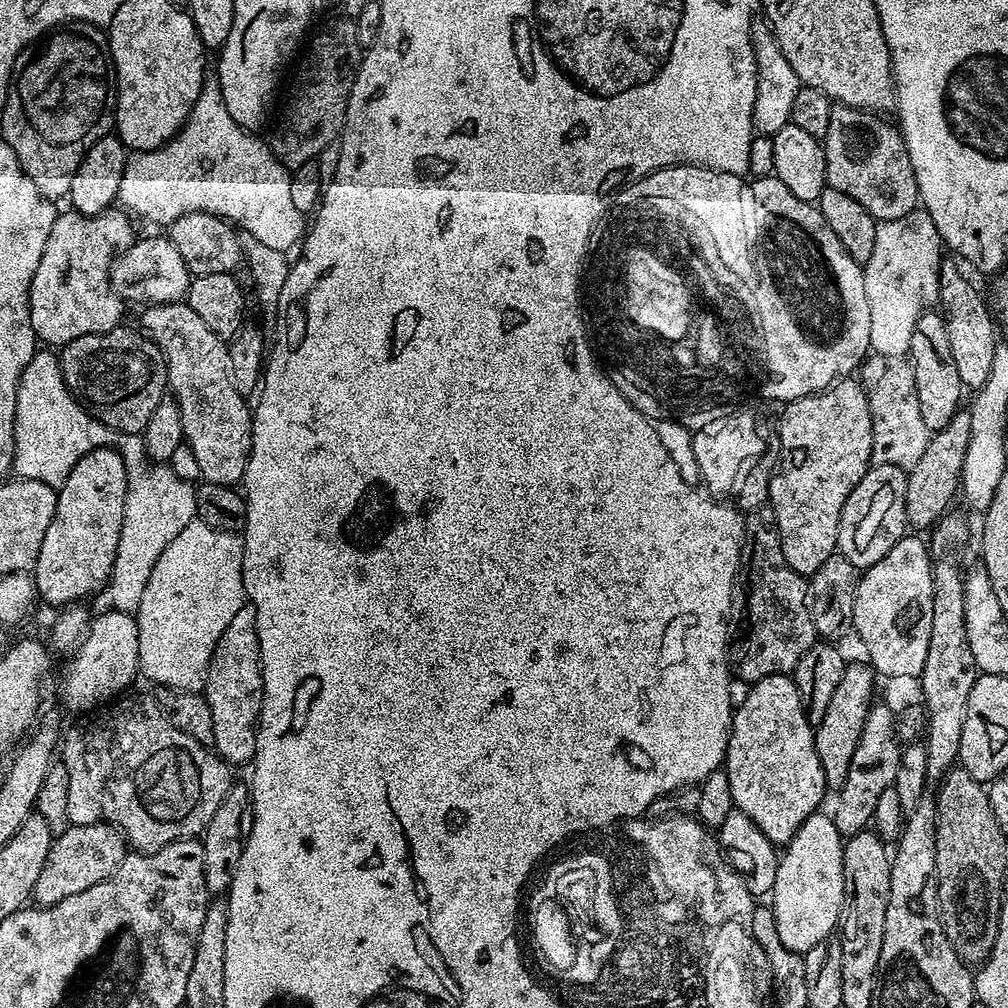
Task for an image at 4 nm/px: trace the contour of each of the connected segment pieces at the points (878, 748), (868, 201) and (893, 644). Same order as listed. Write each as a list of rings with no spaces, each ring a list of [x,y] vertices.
[[[873,703],[866,722],[862,726],[862,738],[858,738],[858,750],[850,758],[850,774],[838,790],[836,809],[830,812],[832,821],[838,826],[841,837],[847,838],[865,831],[871,825],[874,806],[882,790],[893,787],[898,774],[898,762],[902,751],[901,741],[896,736],[896,715],[886,705]]]
[[[836,104],[830,114],[830,127],[822,141],[826,158],[826,184],[842,194],[850,194],[854,202],[866,206],[866,210],[875,220],[893,220],[917,211],[920,191],[914,178],[914,166],[910,166],[910,154],[904,145],[900,129],[883,115],[868,112],[864,108],[851,108],[845,104]]]
[[[905,534],[886,558],[863,569],[854,594],[852,627],[868,651],[867,663],[881,677],[893,676],[896,680],[919,678],[922,666],[926,666],[926,649],[930,647],[930,614],[934,614],[933,557],[929,545],[916,536],[919,535]]]

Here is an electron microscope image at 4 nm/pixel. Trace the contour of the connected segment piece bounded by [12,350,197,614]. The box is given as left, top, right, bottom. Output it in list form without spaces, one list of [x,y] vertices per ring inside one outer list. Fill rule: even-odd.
[[[40,350],[36,357],[22,372],[22,378],[16,391],[16,429],[14,430],[14,458],[12,459],[12,472],[21,480],[37,480],[46,482],[51,488],[59,489],[66,482],[70,470],[90,450],[107,448],[109,444],[119,452],[128,471],[128,497],[124,503],[124,525],[122,536],[118,542],[118,550],[114,558],[112,572],[108,576],[106,593],[113,609],[118,612],[131,612],[135,614],[138,605],[142,603],[142,593],[146,590],[146,582],[150,582],[150,574],[162,555],[162,550],[190,526],[190,522],[197,519],[196,514],[196,488],[189,481],[178,478],[174,470],[167,463],[160,462],[153,466],[144,447],[144,437],[140,434],[116,434],[113,440],[108,440],[110,430],[102,421],[96,419],[66,386],[64,375],[60,369],[60,358],[55,351]]]

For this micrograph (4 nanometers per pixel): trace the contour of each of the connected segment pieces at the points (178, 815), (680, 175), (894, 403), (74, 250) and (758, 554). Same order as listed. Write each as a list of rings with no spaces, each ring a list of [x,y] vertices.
[[[125,695],[123,698],[109,703],[106,710],[104,710],[108,712],[101,711],[99,714],[96,714],[101,714],[101,716],[94,717],[85,728],[70,729],[68,737],[65,740],[63,737],[62,740],[62,762],[66,766],[66,774],[70,774],[70,794],[68,795],[69,821],[72,824],[98,824],[101,822],[113,824],[115,828],[119,828],[123,832],[125,841],[137,853],[143,854],[145,852],[162,850],[164,846],[173,844],[175,840],[190,840],[199,837],[210,822],[210,818],[214,818],[214,810],[218,810],[218,806],[222,806],[222,798],[226,798],[226,794],[232,789],[234,777],[232,777],[233,769],[225,761],[221,760],[219,755],[209,745],[199,744],[197,740],[190,738],[190,734],[178,730],[178,726],[171,724],[168,717],[164,715],[164,709],[160,707],[153,697],[151,700],[148,696],[132,695]]]
[[[691,164],[659,168],[616,193],[588,243],[588,259],[584,261],[582,273],[582,311],[588,339],[612,385],[649,420],[677,420],[687,430],[701,428],[714,422],[714,418],[722,418],[720,408],[716,408],[716,404],[720,404],[716,396],[720,396],[720,360],[724,360],[724,340],[736,340],[736,348],[740,348],[740,340],[744,340],[744,336],[752,336],[748,344],[764,352],[764,360],[768,360],[768,384],[764,384],[768,402],[791,402],[823,392],[836,381],[851,377],[870,352],[870,302],[866,302],[863,267],[846,254],[834,230],[826,226],[826,218],[822,218],[819,207],[794,198],[794,194],[790,194],[778,179],[731,176],[709,168],[694,168]]]
[[[891,361],[881,380],[868,393],[873,463],[898,466],[904,471],[912,469],[929,445],[931,432],[926,430],[926,422],[919,413],[918,390],[911,361]]]
[[[109,210],[97,216],[67,211],[57,215],[50,238],[46,238],[46,250],[42,250],[42,262],[34,270],[28,299],[37,341],[45,340],[48,346],[63,346],[86,334],[121,327],[126,304],[112,291],[112,265],[138,239],[132,229],[133,217],[127,211]]]
[[[765,506],[744,516],[744,552],[740,555],[743,575],[748,575],[748,633],[740,644],[740,649],[733,651],[730,664],[734,669],[735,679],[755,682],[767,676],[783,676],[795,673],[798,662],[810,646],[817,643],[814,630],[812,605],[808,595],[809,581],[799,576],[786,562],[782,554],[782,538],[778,530],[778,518],[770,506]]]

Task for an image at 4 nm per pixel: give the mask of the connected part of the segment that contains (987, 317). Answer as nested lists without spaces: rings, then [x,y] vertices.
[[[944,258],[940,262],[938,308],[946,322],[946,334],[950,334],[950,354],[954,358],[958,378],[962,378],[965,389],[975,390],[982,387],[986,378],[990,378],[990,370],[994,367],[998,324],[986,296],[984,301],[983,294],[960,273],[961,265],[955,259],[952,260]]]

